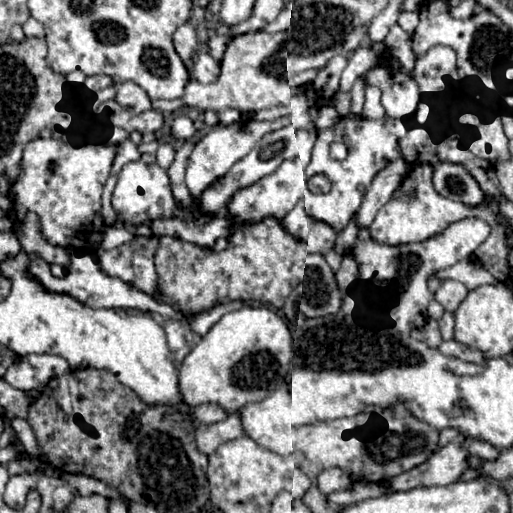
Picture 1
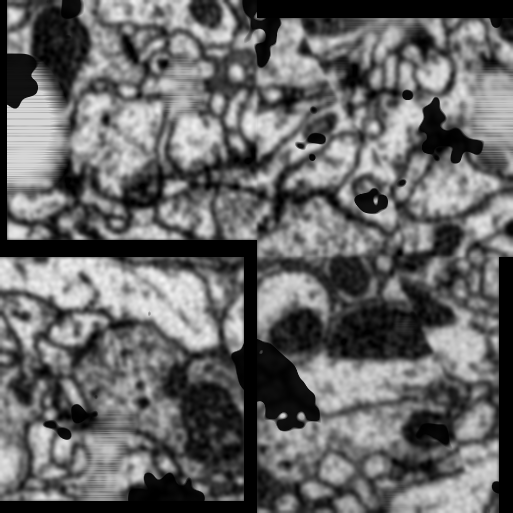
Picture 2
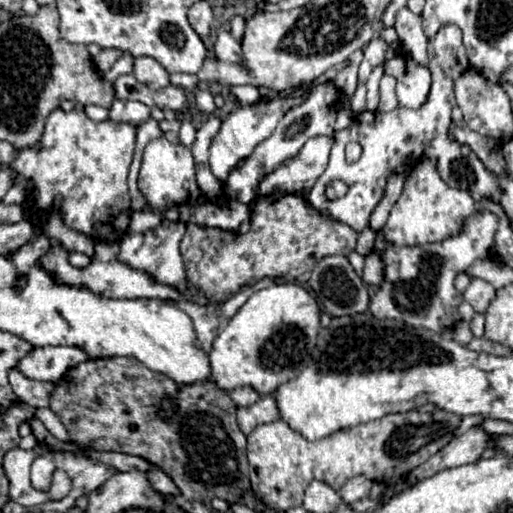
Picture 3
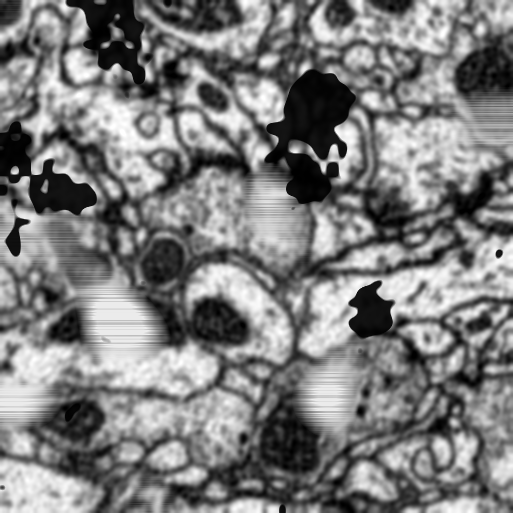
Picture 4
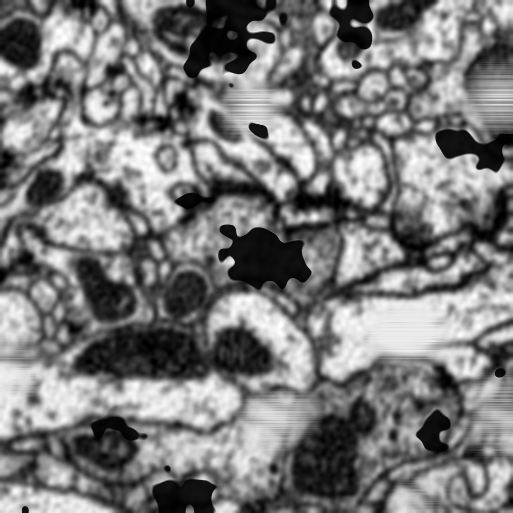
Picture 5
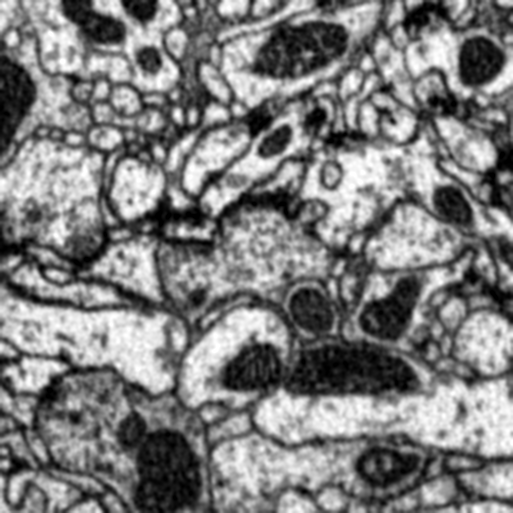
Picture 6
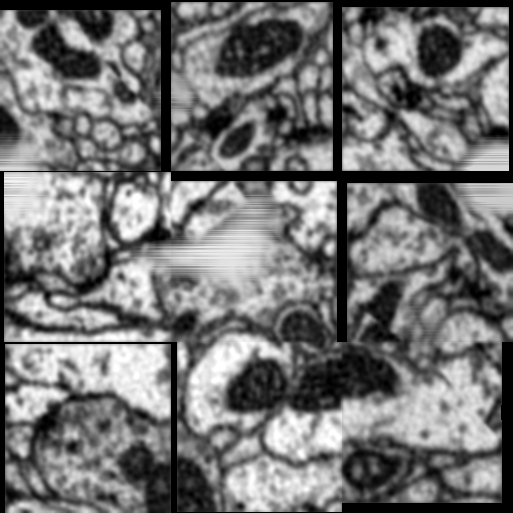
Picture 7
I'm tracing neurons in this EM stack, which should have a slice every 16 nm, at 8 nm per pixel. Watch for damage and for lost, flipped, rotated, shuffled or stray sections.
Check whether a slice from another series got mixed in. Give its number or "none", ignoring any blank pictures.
none

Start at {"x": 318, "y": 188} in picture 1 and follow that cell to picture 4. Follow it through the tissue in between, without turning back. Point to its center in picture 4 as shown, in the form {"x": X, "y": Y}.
{"x": 165, "y": 161}

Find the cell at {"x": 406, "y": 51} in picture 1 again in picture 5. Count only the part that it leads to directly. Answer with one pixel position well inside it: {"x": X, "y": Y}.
{"x": 108, "y": 47}

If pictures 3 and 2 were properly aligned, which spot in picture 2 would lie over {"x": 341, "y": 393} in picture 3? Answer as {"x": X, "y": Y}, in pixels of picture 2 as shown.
{"x": 357, "y": 374}

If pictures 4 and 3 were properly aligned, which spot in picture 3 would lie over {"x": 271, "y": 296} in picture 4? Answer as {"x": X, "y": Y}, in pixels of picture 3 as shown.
{"x": 231, "y": 321}

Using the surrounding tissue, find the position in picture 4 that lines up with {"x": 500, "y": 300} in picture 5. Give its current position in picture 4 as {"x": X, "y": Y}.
{"x": 470, "y": 277}

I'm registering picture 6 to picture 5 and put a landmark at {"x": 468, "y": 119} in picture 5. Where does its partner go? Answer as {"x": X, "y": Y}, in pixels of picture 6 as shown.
{"x": 30, "y": 131}

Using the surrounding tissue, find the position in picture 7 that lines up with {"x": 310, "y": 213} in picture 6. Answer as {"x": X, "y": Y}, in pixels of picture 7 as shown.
{"x": 281, "y": 217}

